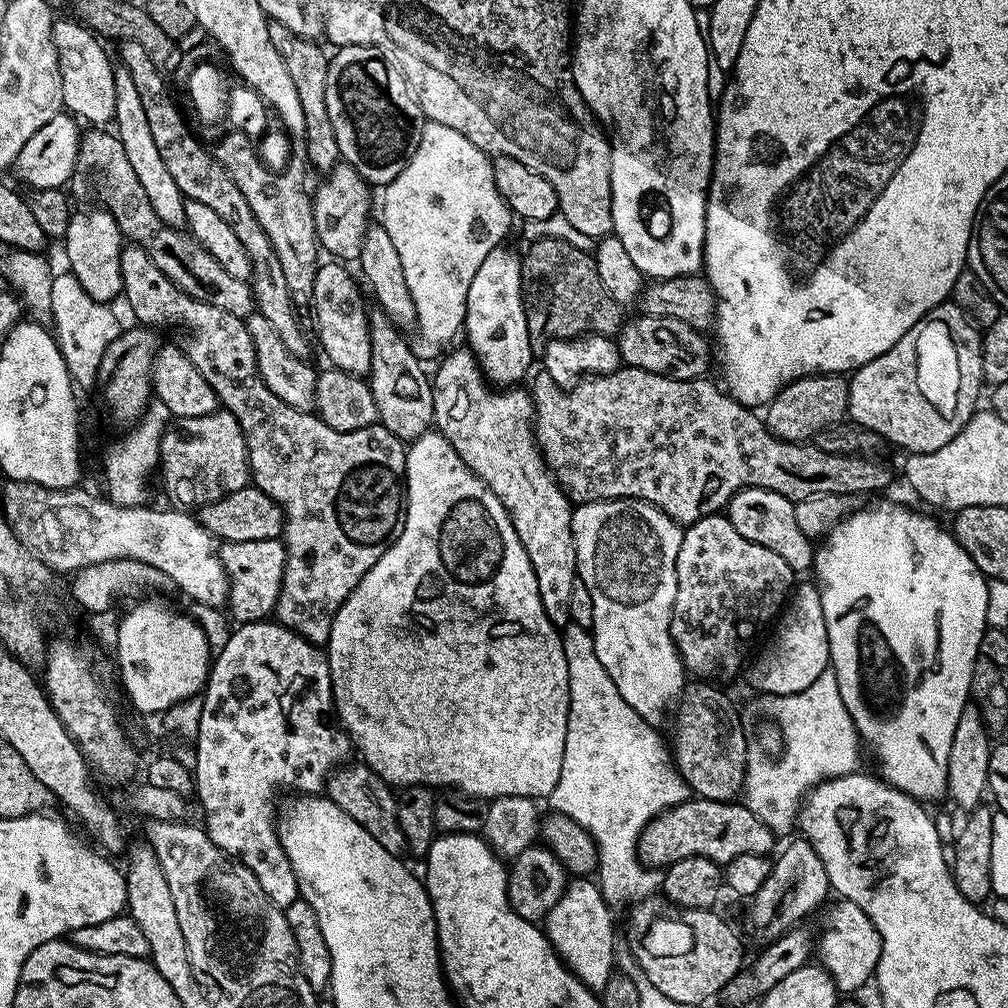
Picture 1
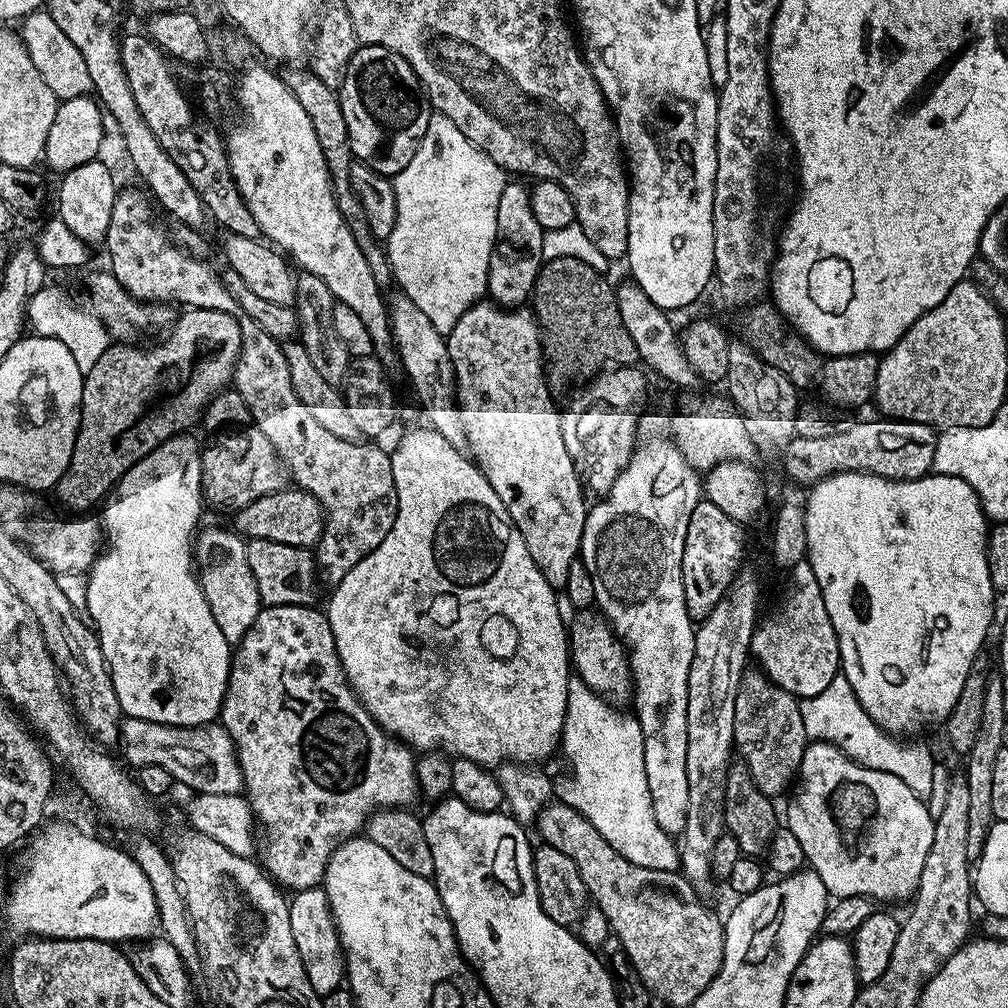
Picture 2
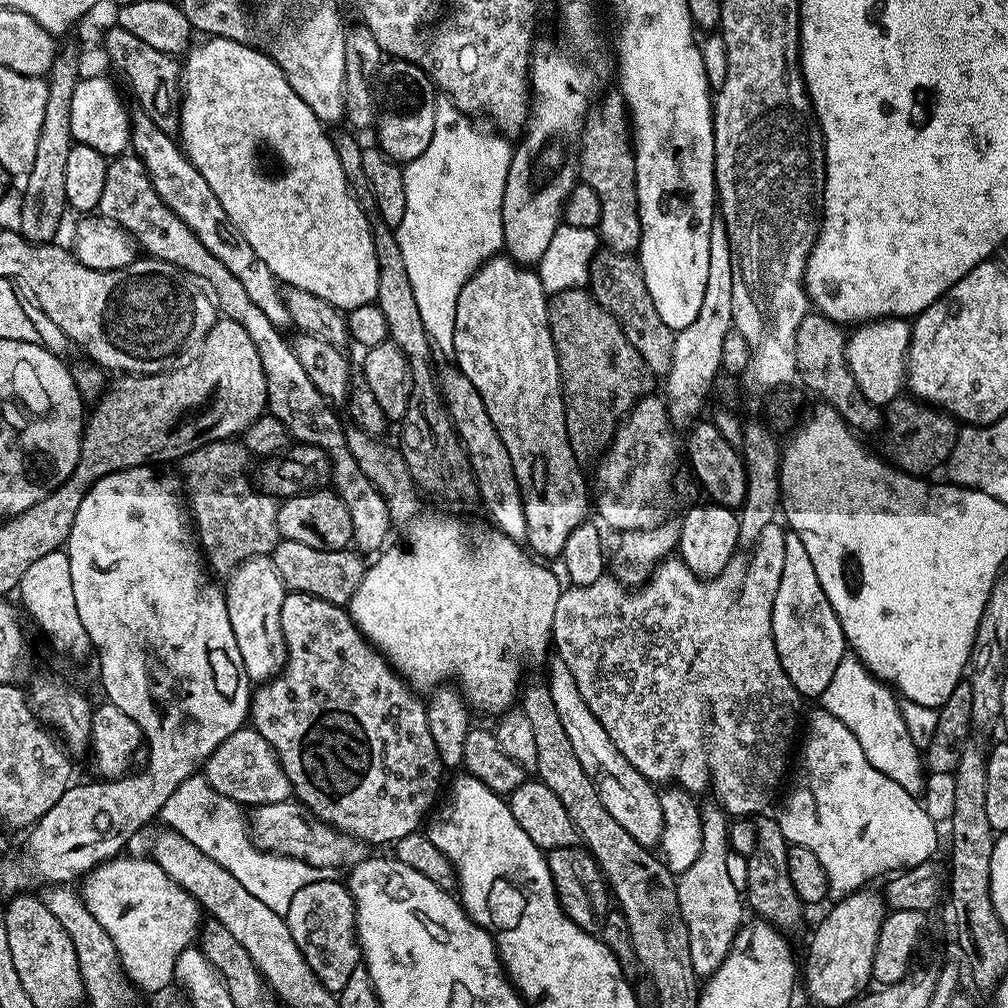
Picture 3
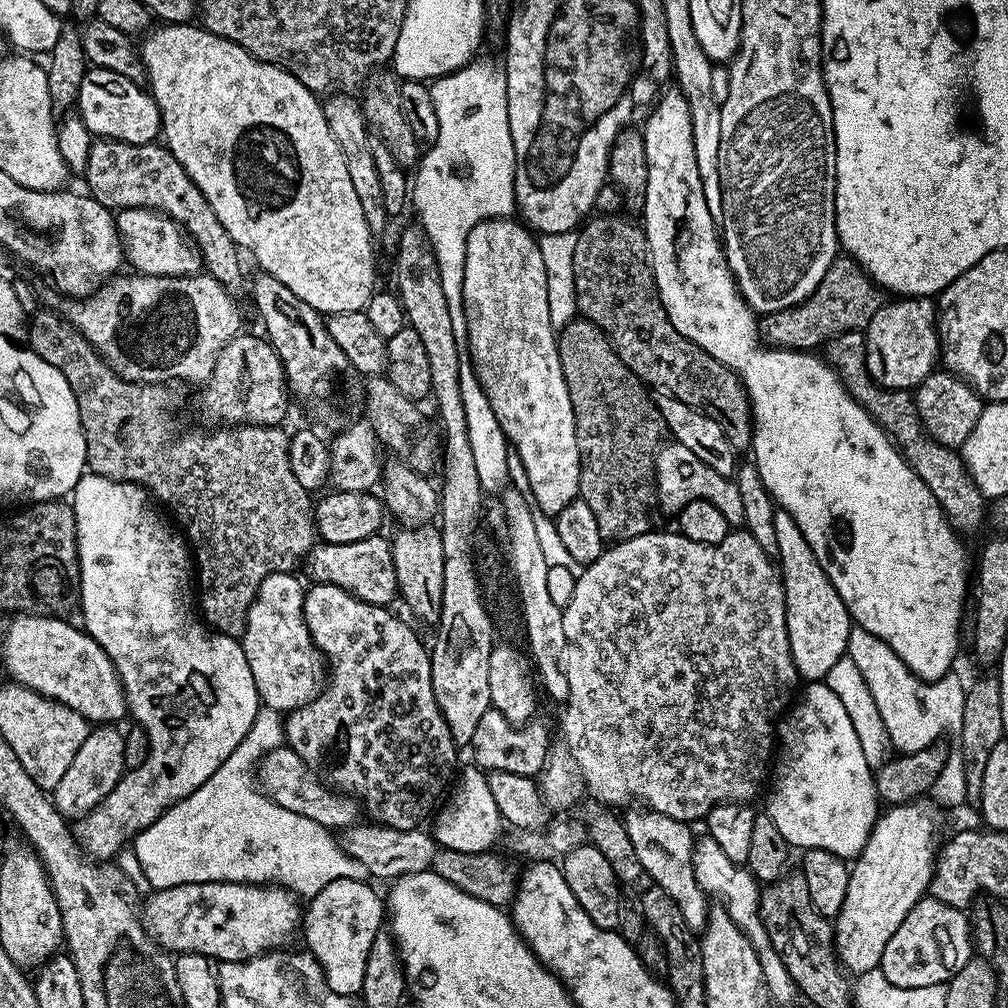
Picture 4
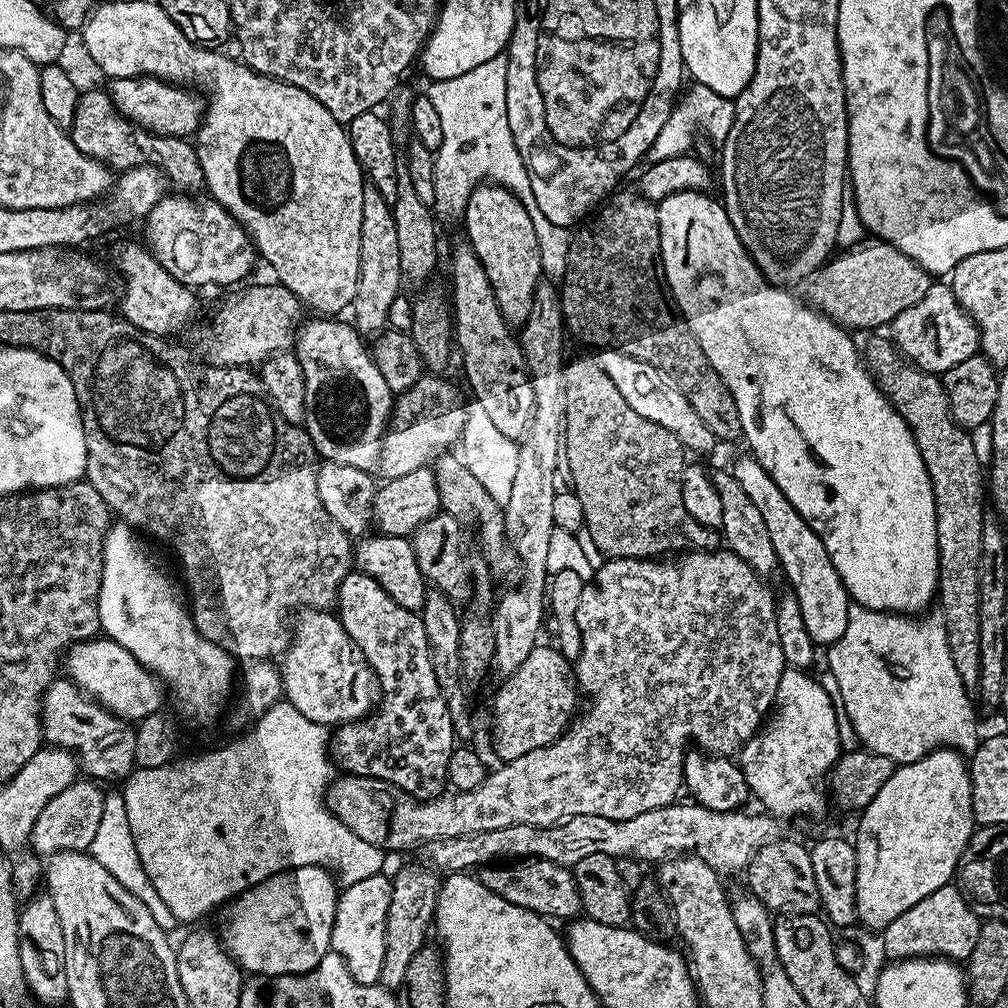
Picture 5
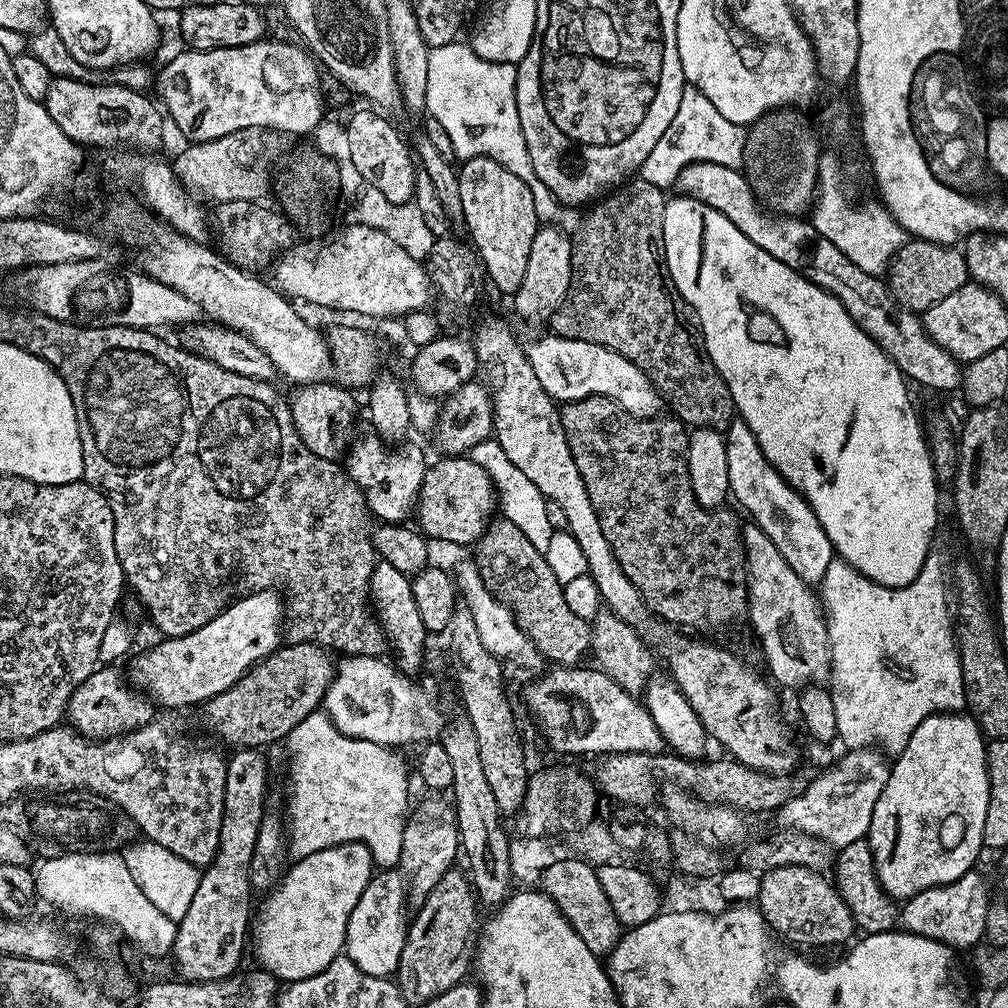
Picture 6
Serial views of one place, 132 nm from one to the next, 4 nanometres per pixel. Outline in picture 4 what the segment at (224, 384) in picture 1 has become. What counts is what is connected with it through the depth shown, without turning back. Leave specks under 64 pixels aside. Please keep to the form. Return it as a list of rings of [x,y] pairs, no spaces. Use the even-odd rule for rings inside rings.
[[[93,139],[82,180],[88,183],[87,195],[102,202],[102,206],[113,210],[153,208],[155,212],[169,216],[180,225],[200,253],[205,273],[229,290],[235,289],[236,283],[241,283],[235,253],[237,244],[232,241],[230,234],[226,234],[226,226],[218,222],[214,206],[206,202],[202,190],[198,190],[190,174],[182,170],[182,162],[178,162],[178,158],[174,158],[174,154],[163,143],[131,144],[121,140]]]

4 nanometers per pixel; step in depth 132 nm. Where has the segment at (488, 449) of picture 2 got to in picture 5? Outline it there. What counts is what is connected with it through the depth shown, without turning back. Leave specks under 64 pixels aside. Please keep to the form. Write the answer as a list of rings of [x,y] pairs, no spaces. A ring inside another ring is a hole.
[[[485,182],[470,194],[462,223],[468,231],[467,243],[478,256],[482,270],[486,270],[486,278],[490,278],[505,320],[509,325],[522,326],[532,309],[536,288],[542,282],[538,239],[526,206],[510,190]]]

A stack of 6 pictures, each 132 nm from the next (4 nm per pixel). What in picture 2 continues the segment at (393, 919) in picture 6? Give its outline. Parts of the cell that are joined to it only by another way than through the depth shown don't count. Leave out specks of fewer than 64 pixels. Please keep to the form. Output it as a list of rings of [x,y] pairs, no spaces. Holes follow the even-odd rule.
[[[323,887],[302,890],[288,900],[288,909],[290,930],[294,930],[294,946],[298,946],[298,954],[302,954],[306,978],[323,998],[335,988],[341,987],[346,980],[346,957],[334,922],[334,914],[330,910],[330,898],[324,893]]]

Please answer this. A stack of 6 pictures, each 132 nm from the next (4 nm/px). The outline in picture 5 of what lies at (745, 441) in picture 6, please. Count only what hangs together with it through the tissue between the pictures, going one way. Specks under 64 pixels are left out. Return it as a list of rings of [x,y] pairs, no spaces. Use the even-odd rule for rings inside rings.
[[[744,454],[744,457],[730,468],[736,477],[738,486],[746,490],[750,502],[754,502],[756,509],[762,513],[762,519],[766,521],[766,530],[770,530],[770,542],[774,542],[774,554],[779,571],[784,571],[788,579],[787,587],[797,596],[798,606],[801,607],[802,620],[806,630],[816,646],[831,646],[846,634],[846,622],[848,621],[848,609],[850,597],[838,570],[834,570],[834,562],[830,562],[830,554],[826,554],[826,546],[822,546],[822,538],[810,530],[810,526],[790,506],[786,494],[778,490],[774,478],[762,470],[756,457]]]

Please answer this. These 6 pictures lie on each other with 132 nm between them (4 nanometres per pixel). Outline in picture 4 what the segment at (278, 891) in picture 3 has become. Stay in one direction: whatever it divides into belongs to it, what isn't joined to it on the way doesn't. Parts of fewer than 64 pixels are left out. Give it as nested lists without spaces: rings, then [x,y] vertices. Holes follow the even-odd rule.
[[[261,707],[238,750],[234,750],[234,754],[230,754],[230,758],[226,758],[226,762],[222,762],[222,766],[218,766],[218,770],[214,770],[214,774],[210,774],[210,778],[206,778],[206,782],[202,782],[194,794],[166,810],[147,830],[136,834],[132,849],[146,874],[149,887],[160,891],[202,882],[262,884],[286,888],[300,898],[311,898],[330,886],[330,882],[369,879],[366,866],[348,856],[341,847],[341,841],[332,837],[335,835],[329,829],[318,822],[310,822],[310,818],[302,818],[302,814],[282,810],[282,806],[275,804],[258,787],[260,759],[284,743],[284,720],[281,713]]]

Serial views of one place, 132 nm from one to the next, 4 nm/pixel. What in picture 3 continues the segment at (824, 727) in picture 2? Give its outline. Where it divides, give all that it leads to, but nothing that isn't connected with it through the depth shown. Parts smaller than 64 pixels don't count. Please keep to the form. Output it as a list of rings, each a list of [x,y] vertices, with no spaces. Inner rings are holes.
[[[854,654],[842,657],[834,670],[834,678],[830,678],[830,686],[826,686],[818,698],[818,704],[823,711],[834,714],[834,718],[838,718],[838,722],[842,722],[842,726],[846,726],[846,730],[858,738],[858,746],[862,746],[874,770],[898,782],[898,786],[902,786],[902,790],[911,796],[923,797],[926,769],[921,749],[917,748],[914,738],[910,738],[910,730],[906,728],[904,716],[900,712],[901,701],[897,693],[872,675],[859,658]]]

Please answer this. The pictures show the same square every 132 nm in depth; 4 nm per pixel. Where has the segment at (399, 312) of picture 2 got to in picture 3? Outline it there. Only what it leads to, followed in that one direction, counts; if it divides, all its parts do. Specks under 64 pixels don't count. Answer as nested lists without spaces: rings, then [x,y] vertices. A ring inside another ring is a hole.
[[[455,366],[439,373],[440,392],[444,395],[444,404],[448,408],[450,418],[456,427],[456,433],[460,436],[460,441],[464,444],[464,449],[468,452],[470,466],[476,475],[476,491],[479,499],[484,499],[484,504],[488,507],[487,519],[506,534],[512,540],[524,542],[528,539],[526,528],[526,510],[524,509],[524,499],[520,493],[520,487],[514,474],[514,466],[494,422],[490,422],[490,414],[470,378],[466,378]]]

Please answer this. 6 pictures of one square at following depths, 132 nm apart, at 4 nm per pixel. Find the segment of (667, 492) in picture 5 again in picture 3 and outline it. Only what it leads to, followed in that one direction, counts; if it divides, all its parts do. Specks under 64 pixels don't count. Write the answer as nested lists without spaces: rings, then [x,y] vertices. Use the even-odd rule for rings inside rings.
[[[587,287],[566,289],[553,295],[548,301],[548,321],[556,347],[560,389],[564,395],[566,434],[572,444],[572,452],[581,462],[592,459],[595,461],[604,455],[604,449],[615,438],[617,428],[632,411],[632,407],[640,401],[641,396],[647,396],[653,391],[654,374],[646,366],[642,354],[638,354],[638,350],[630,346],[630,338],[626,338],[614,314],[605,310]]]

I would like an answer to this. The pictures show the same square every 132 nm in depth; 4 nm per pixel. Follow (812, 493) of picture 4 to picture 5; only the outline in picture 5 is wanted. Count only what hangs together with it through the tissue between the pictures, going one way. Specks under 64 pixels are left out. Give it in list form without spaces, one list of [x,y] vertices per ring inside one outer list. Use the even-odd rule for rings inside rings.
[[[675,192],[670,194],[670,198],[659,201],[658,204],[658,222],[660,223],[660,260],[664,264],[664,273],[668,279],[668,285],[672,291],[672,299],[676,301],[676,307],[680,310],[680,315],[684,317],[684,321],[690,326],[690,330],[694,334],[694,338],[698,338],[698,342],[702,346],[702,354],[706,354],[706,358],[710,362],[710,366],[714,366],[714,370],[718,370],[718,374],[722,378],[722,382],[726,382],[726,386],[730,390],[730,394],[734,394],[734,402],[738,406],[738,418],[742,418],[742,437],[743,443],[748,443],[747,451],[756,457],[756,460],[762,466],[762,470],[766,470],[766,474],[770,474],[774,478],[774,482],[778,486],[778,490],[782,490],[782,494],[786,494],[786,498],[790,502],[790,506],[794,506],[794,510],[798,510],[798,514],[802,514],[802,518],[810,526],[810,530],[814,530],[814,534],[818,534],[818,538],[822,538],[822,546],[826,546],[826,554],[830,554],[830,562],[834,562],[834,570],[838,570],[838,574],[844,583],[844,589],[847,590],[849,597],[859,607],[869,608],[875,612],[894,612],[897,614],[920,614],[929,607],[928,603],[933,603],[934,597],[938,592],[936,579],[938,578],[938,538],[936,537],[936,503],[934,502],[934,494],[932,489],[928,487],[928,475],[926,474],[926,466],[922,462],[922,454],[918,450],[918,446],[914,442],[912,432],[906,426],[906,422],[894,410],[892,403],[882,395],[880,389],[876,387],[875,380],[872,379],[872,373],[868,371],[863,359],[861,349],[858,344],[851,340],[849,333],[841,328],[839,324],[835,324],[829,316],[822,316],[815,308],[809,306],[803,299],[800,300],[796,296],[791,296],[789,289],[784,286],[777,286],[770,283],[765,276],[758,270],[755,262],[749,258],[748,252],[742,246],[742,242],[738,238],[738,234],[734,230],[734,226],[728,217],[728,211],[724,208],[723,203],[719,199],[711,200],[711,195],[708,192]]]

